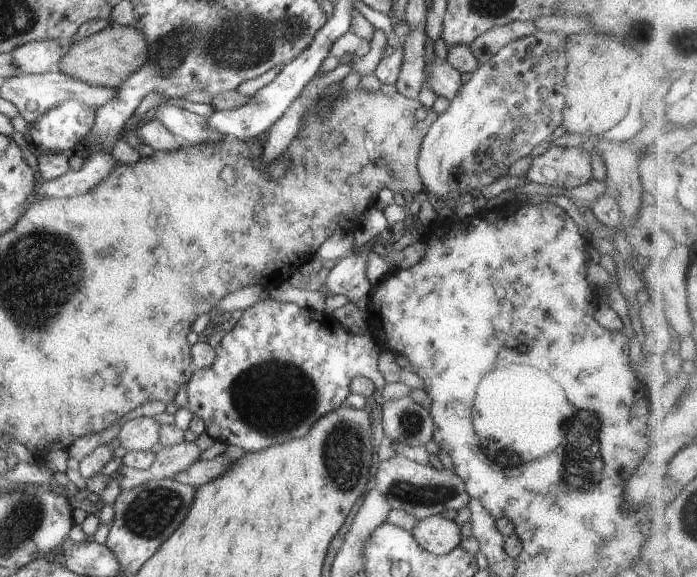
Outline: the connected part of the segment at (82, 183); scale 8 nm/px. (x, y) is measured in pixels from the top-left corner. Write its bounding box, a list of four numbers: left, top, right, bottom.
[34,152,119,199]

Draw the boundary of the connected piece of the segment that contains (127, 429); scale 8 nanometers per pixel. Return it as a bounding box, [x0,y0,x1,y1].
[115,417,160,451]

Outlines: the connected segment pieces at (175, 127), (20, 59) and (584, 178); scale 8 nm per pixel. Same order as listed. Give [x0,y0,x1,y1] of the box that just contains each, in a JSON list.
[[154,105,223,147],[12,40,63,75],[527,146,593,190]]

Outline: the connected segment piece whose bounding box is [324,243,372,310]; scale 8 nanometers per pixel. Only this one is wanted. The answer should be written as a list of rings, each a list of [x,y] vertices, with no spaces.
[[[368,243],[366,250],[362,250],[360,254],[344,257],[332,264],[324,283],[328,288],[326,294],[346,296],[360,310],[365,310],[370,300],[371,285],[366,276],[366,260],[371,249],[372,245]]]

